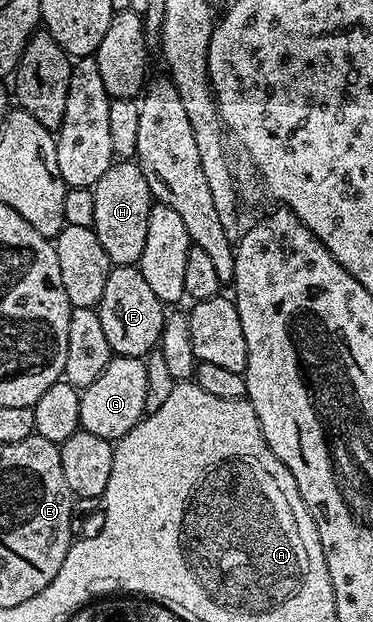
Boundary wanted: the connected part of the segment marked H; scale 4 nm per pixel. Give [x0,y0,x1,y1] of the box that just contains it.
[92,161,152,267]

